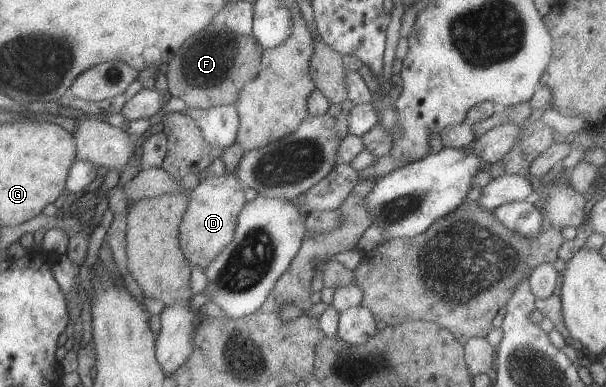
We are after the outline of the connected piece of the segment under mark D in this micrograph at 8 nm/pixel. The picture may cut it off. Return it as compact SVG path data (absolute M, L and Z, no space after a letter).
M213 175L198 183L187 194L187 207L182 215L177 239L190 268L204 270L213 258L233 239L237 216L244 201L244 185L234 175Z

